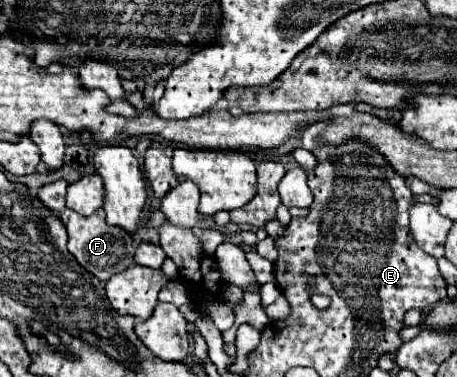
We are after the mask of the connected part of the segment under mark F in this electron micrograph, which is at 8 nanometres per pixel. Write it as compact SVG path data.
M104 209L96 211L90 217L82 217L78 213L72 213L68 223L68 251L78 259L78 263L96 275L100 281L108 281L112 275L124 271L128 265L134 265L134 255L128 259L126 253L134 253L134 239L128 231L122 227L112 227L104 219Z

